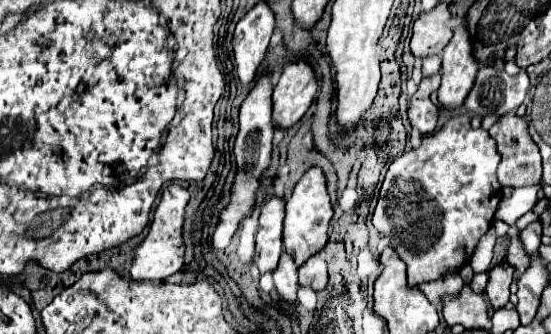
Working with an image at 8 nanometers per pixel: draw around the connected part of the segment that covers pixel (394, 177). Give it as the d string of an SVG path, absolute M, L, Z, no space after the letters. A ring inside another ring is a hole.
M453 116L447 124L423 138L421 146L395 158L385 174L379 202L373 212L373 226L391 238L395 252L407 264L409 286L419 286L429 280L437 280L453 268L461 268L469 262L479 238L489 230L493 214L501 202L501 184L495 176L499 166L499 154L495 142L483 128L473 130L469 116Z

